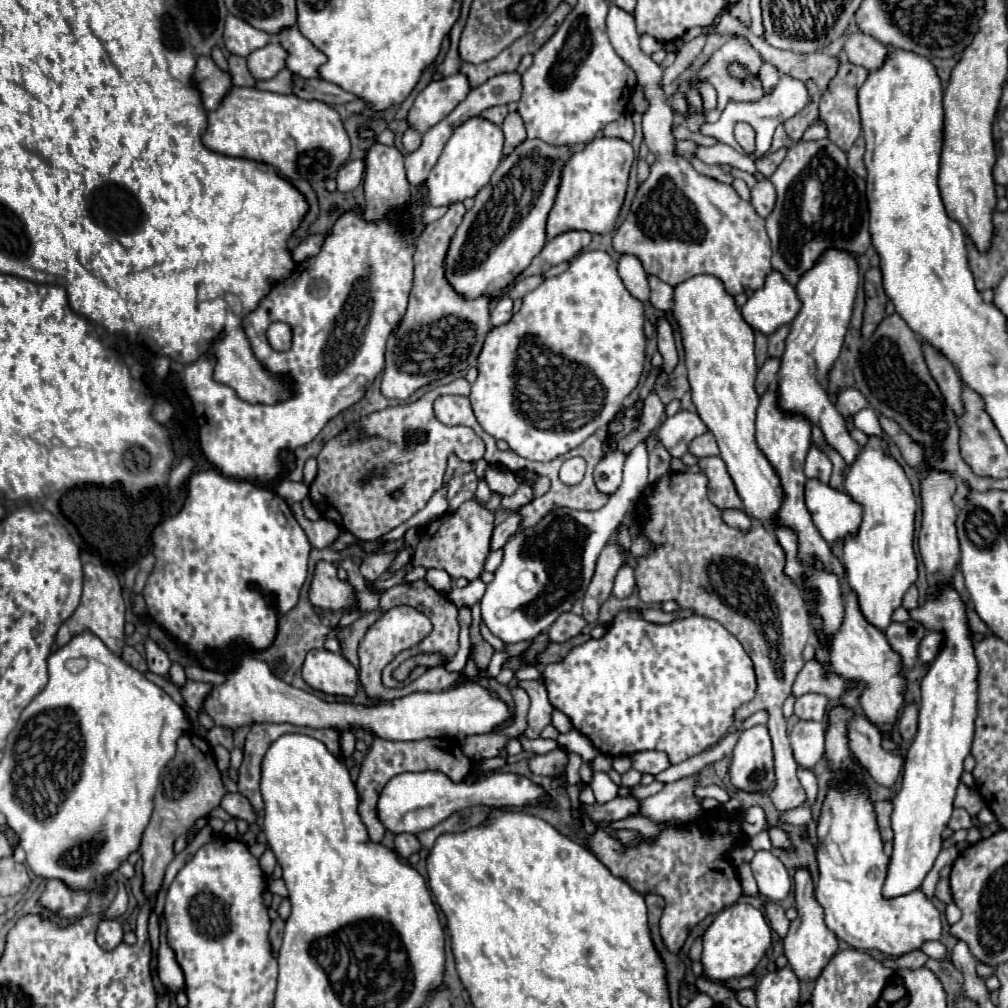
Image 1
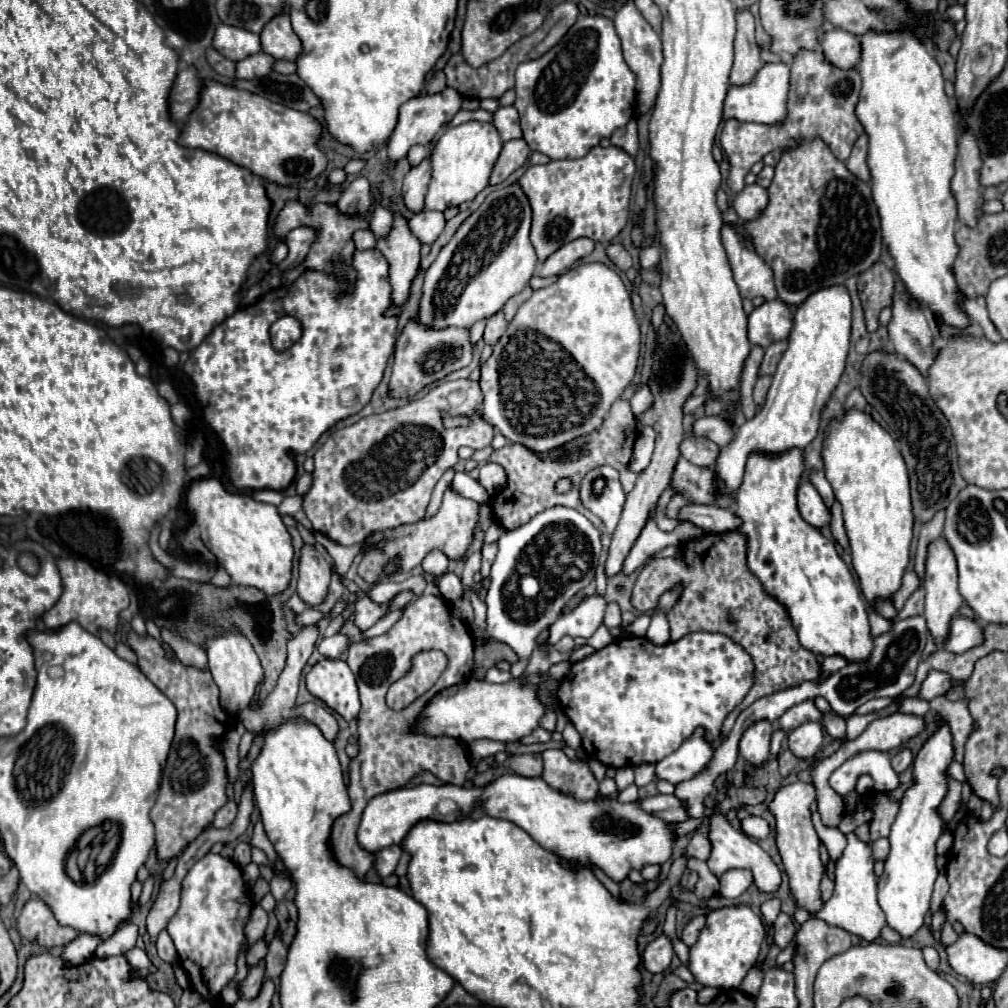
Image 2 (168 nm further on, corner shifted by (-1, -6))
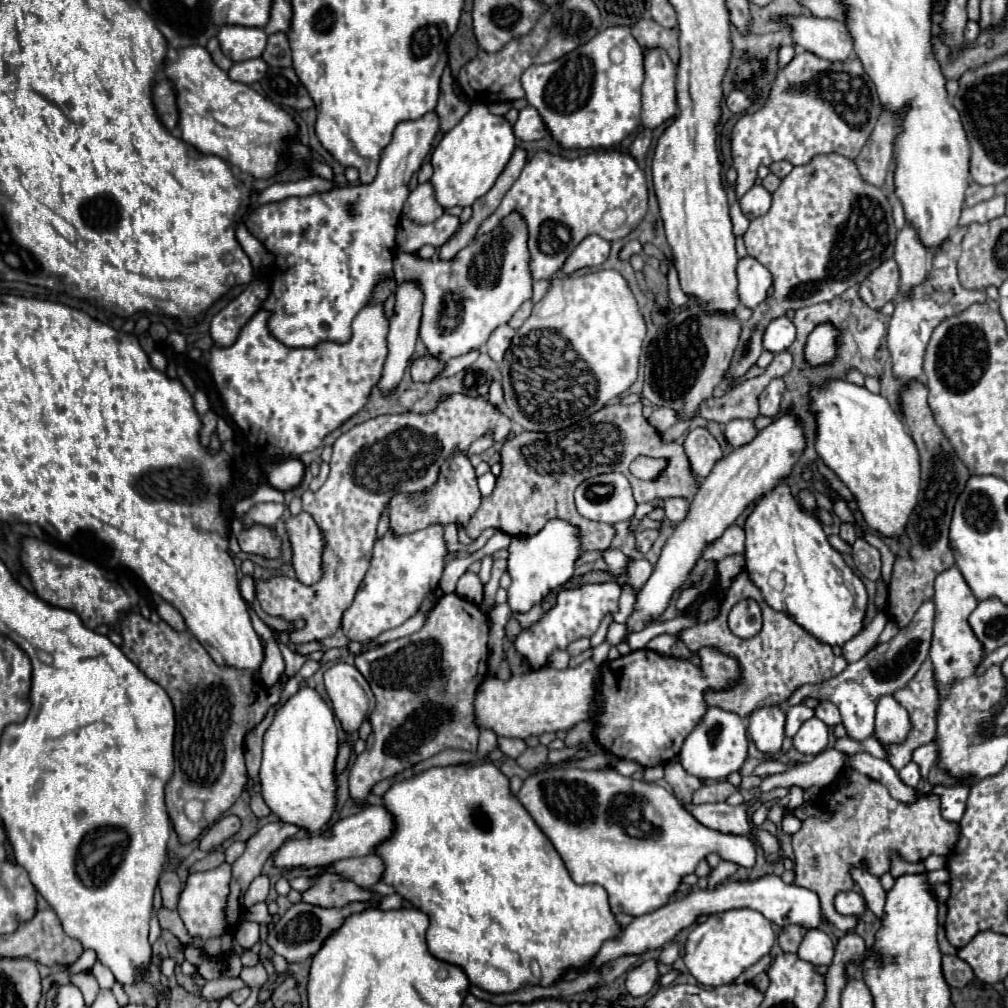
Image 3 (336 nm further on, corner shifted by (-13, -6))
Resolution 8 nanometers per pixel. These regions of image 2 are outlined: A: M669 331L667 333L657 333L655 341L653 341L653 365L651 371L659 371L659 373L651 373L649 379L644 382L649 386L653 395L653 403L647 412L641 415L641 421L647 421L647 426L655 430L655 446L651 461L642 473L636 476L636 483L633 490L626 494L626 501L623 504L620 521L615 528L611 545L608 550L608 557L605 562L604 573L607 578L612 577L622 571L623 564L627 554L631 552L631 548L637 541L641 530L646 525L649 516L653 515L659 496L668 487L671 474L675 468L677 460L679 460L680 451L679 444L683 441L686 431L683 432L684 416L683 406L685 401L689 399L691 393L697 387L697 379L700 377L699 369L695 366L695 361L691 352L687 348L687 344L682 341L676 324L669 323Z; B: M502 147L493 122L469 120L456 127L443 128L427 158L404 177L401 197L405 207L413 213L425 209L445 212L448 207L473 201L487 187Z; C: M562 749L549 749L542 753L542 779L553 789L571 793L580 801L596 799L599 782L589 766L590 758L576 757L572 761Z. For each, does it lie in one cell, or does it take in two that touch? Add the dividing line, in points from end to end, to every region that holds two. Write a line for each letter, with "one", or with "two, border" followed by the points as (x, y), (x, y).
A: one
B: two, border (428, 155), (431, 170), (427, 191), (423, 200), (425, 208)
C: one

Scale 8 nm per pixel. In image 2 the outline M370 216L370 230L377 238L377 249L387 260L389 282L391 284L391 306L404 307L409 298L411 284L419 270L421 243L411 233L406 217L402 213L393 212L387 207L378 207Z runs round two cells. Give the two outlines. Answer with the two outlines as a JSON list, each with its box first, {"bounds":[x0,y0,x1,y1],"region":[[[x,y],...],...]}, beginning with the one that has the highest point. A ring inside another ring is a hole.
[{"bounds":[370,207,394,238],"region":[[[378,207],[370,216],[370,230],[376,238],[387,238],[392,231],[394,212],[387,207]]]},{"bounds":[377,212,421,307],"region":[[[394,212],[392,231],[387,238],[377,238],[377,249],[387,260],[391,284],[391,306],[404,307],[411,284],[419,270],[421,243],[411,233],[406,217]]]}]

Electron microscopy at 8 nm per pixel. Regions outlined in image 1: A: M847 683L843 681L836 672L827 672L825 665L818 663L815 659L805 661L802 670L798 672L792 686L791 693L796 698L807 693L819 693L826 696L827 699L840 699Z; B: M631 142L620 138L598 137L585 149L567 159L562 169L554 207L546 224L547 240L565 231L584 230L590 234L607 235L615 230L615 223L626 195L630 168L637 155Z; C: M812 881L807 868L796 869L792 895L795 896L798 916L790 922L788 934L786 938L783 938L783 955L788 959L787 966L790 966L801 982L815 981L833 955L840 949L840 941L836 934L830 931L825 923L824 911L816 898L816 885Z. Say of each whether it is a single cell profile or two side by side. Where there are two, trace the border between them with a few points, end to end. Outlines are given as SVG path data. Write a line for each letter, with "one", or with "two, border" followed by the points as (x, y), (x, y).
A: one
B: one
C: one

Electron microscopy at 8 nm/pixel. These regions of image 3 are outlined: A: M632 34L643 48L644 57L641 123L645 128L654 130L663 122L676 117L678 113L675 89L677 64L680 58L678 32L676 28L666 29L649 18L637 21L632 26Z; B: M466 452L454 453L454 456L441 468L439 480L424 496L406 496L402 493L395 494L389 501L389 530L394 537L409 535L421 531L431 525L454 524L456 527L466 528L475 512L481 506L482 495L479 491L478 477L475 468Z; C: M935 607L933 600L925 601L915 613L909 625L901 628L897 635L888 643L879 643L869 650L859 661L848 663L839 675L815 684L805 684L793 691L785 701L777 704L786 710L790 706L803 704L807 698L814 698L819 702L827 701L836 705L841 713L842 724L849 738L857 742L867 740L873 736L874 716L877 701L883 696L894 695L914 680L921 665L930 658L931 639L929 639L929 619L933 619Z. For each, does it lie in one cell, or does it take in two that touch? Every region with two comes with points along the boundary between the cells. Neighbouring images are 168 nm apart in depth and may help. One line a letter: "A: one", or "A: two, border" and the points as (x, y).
A: two, border (643, 48), (647, 46), (661, 46), (676, 64)
B: one
C: one

